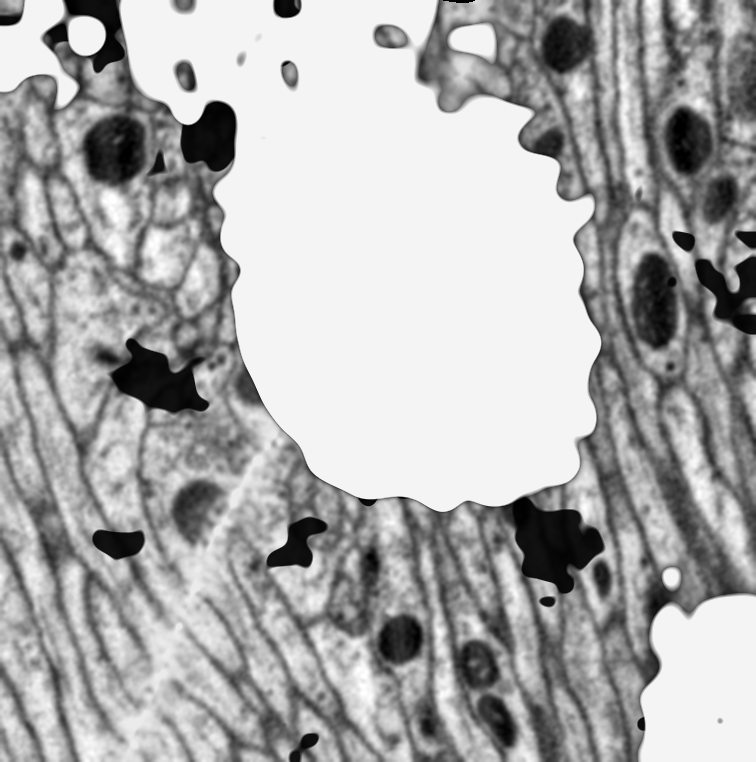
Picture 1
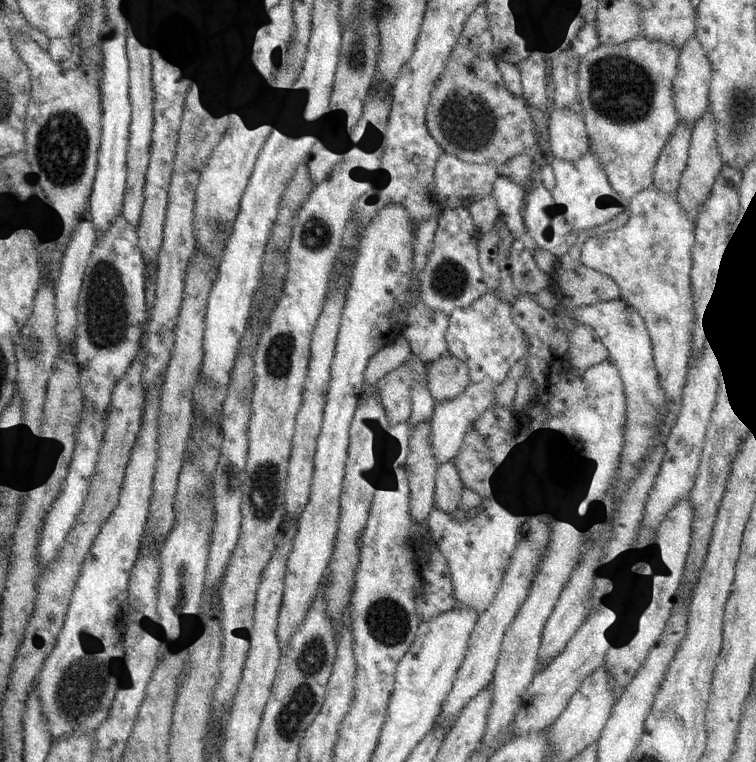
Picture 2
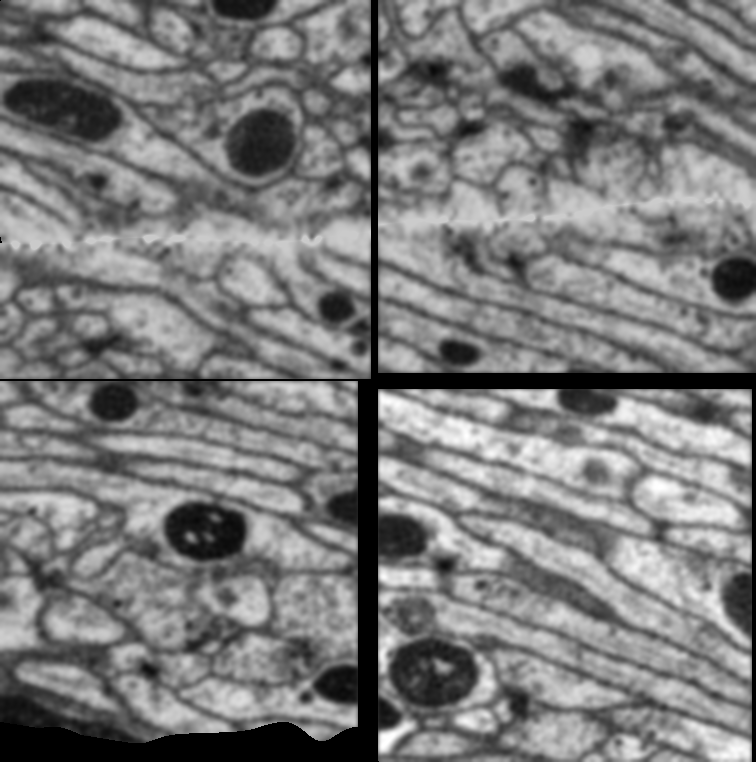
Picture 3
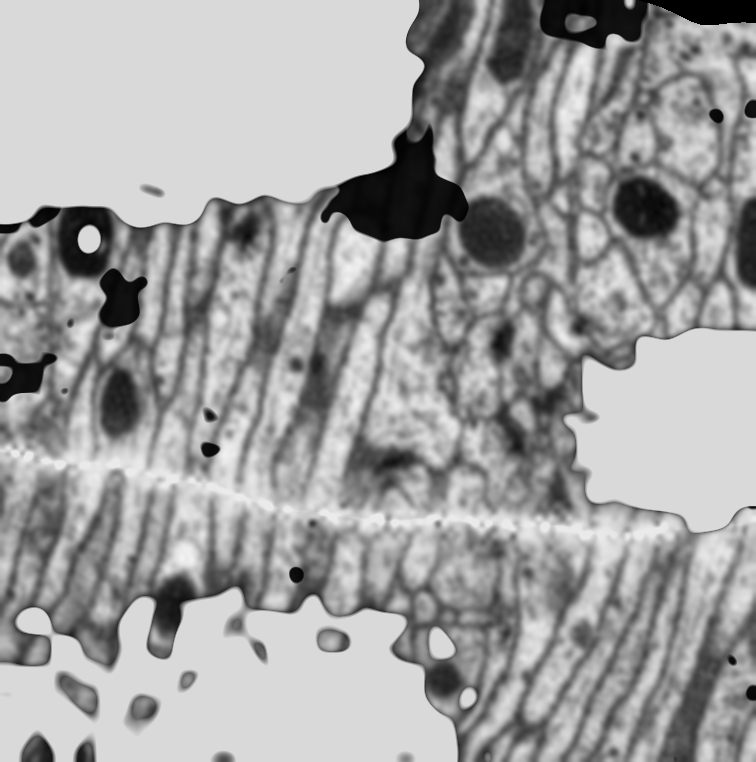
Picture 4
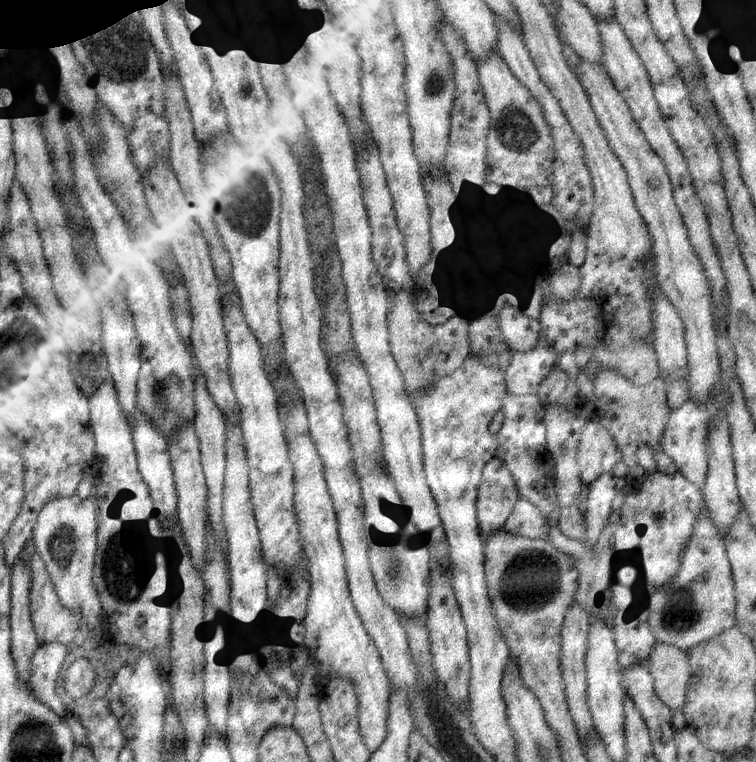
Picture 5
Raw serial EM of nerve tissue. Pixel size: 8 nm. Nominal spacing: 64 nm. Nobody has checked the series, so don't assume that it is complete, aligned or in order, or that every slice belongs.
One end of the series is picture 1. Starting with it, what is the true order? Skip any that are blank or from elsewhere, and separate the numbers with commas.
1, 2, 3, 4, 5

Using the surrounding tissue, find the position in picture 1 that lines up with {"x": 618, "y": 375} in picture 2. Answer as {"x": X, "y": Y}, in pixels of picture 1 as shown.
{"x": 141, "y": 434}

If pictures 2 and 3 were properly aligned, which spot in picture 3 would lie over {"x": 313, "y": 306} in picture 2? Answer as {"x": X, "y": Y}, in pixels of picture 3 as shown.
{"x": 413, "y": 313}

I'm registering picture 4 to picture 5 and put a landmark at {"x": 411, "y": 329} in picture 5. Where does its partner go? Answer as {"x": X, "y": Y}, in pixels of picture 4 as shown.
{"x": 366, "y": 484}

